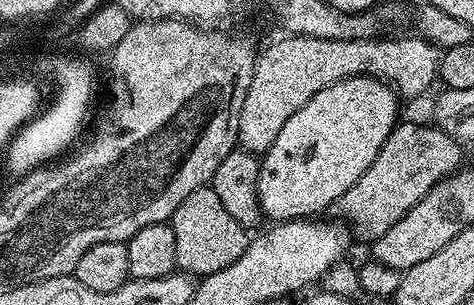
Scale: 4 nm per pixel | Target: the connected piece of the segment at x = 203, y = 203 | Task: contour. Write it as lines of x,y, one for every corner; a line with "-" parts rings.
212,185
191,192
191,196
187,196
173,213
171,225
175,232
177,270
183,274
204,276
223,272
227,264
235,264
235,260
243,256
251,241
250,231
241,226
227,208
223,208
223,200
215,196

